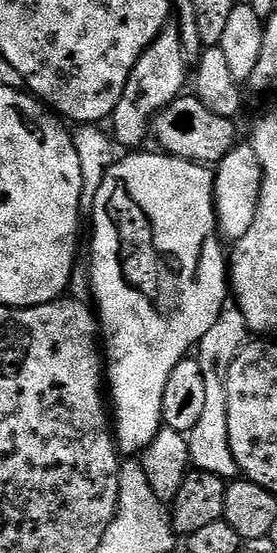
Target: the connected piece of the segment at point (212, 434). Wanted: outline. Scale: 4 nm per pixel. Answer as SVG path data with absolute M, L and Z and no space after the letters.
M224 306L221 316L217 316L217 324L205 332L199 341L197 357L201 364L201 376L205 376L205 408L197 419L197 428L193 428L187 439L189 456L194 469L213 472L218 478L235 480L240 477L237 460L233 460L233 448L229 448L229 400L227 399L227 373L233 360L243 351L249 341L249 331L245 324L245 316L241 316L238 306Z

